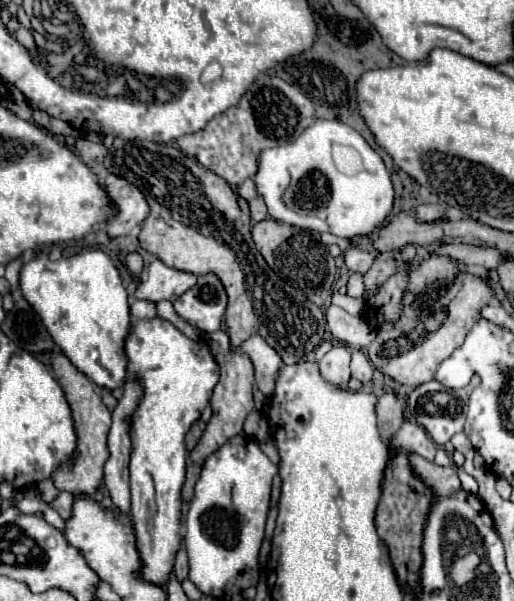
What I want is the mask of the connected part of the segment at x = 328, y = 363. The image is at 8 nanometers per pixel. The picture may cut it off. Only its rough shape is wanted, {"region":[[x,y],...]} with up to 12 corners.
{"region":[[344,345],[332,347],[320,361],[322,377],[348,387],[350,353]]}

